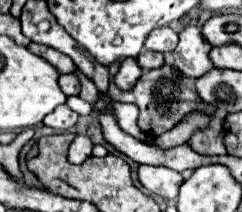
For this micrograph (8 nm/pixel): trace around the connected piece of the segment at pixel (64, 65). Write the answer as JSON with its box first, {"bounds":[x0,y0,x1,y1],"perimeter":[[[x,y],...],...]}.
{"bounds":[27,44,75,74],"perimeter":[[[29,44],[27,50],[33,52],[33,54],[37,54],[37,56],[41,56],[41,58],[45,58],[45,60],[47,60],[49,64],[53,64],[61,74],[75,70],[75,64],[73,64],[73,60],[69,60],[69,56],[57,52],[57,50],[53,50],[53,48],[49,48],[49,46],[43,46],[43,44]]]}

